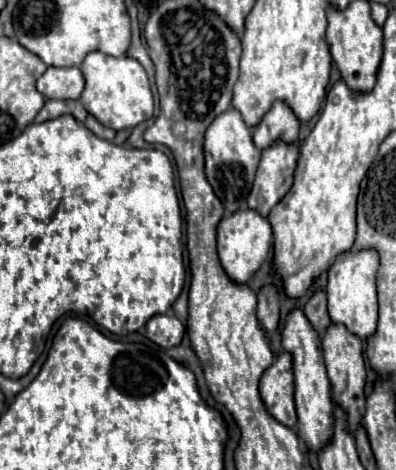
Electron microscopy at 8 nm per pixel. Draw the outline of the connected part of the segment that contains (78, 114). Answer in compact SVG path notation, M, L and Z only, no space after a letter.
M46 100L44 108L38 112L34 122L46 122L52 118L58 118L62 114L72 114L78 122L84 122L88 112L78 100Z

